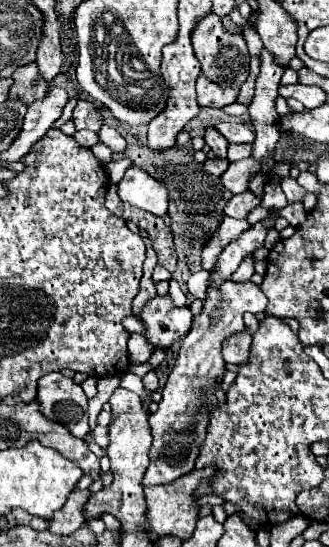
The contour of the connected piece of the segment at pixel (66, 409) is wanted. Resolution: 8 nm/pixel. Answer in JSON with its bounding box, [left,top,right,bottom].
[37,373,89,437]

